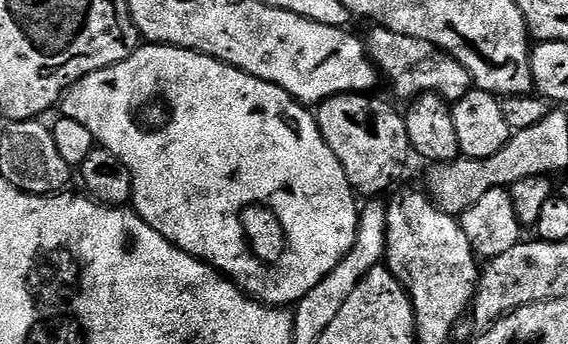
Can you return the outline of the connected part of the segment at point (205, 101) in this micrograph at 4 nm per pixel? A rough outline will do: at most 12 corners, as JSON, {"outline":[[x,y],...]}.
{"outline":[[172,44],[68,88],[170,244],[261,304],[353,250],[281,86]]}

